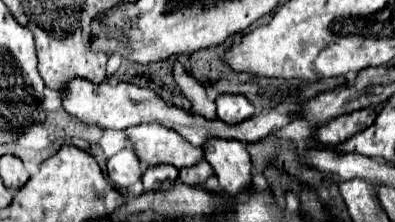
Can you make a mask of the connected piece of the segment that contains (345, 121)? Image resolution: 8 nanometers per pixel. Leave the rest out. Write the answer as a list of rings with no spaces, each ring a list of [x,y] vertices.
[[[366,107],[366,109],[358,109],[358,111],[352,111],[348,115],[340,115],[336,119],[332,119],[328,125],[320,127],[316,131],[316,139],[320,143],[340,143],[340,141],[346,141],[348,137],[368,129],[372,123],[376,121],[376,113],[374,109]]]

